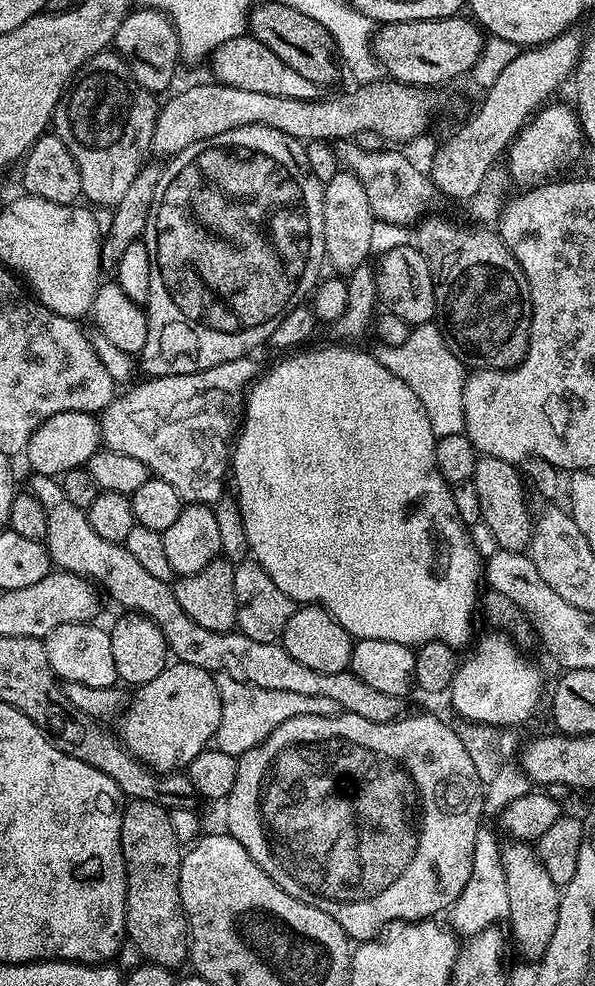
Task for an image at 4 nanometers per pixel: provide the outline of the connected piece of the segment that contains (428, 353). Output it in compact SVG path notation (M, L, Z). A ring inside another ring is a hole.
M417 324L411 329L402 342L402 346L386 346L377 343L371 349L372 357L390 374L398 374L414 394L418 394L418 402L426 410L426 418L430 418L430 430L439 438L446 434L458 434L464 431L464 414L460 410L460 398L464 389L466 365L454 354L450 354L450 346L446 346L446 338L442 338L439 324Z

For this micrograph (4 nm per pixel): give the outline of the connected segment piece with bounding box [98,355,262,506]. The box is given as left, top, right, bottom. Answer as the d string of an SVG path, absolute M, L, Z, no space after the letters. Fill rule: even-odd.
M247 355L194 374L153 376L144 378L141 384L133 383L124 390L129 392L121 391L99 413L103 447L118 454L130 454L130 458L138 458L138 462L145 463L155 479L170 482L170 486L178 490L181 501L215 505L226 492L224 479L227 481L230 476L232 449L242 423L246 393L262 372L259 362L252 359L256 358Z

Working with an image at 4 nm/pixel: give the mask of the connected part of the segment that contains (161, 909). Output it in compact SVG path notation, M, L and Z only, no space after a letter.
M129 799L123 805L122 826L120 827L120 845L122 846L122 858L124 859L124 873L128 879L128 889L126 890L126 918L124 919L124 931L127 939L143 954L145 961L150 964L157 964L169 970L176 970L180 963L189 959L188 945L188 919L184 917L184 907L180 897L180 858L182 855L182 846L178 838L174 838L174 826L170 826L168 817L169 809L164 808L154 800L133 800Z

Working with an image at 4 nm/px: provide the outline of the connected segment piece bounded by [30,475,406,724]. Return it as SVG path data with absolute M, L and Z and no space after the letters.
M33 475L31 479L30 490L46 510L46 543L53 565L65 572L80 573L105 593L108 591L121 604L121 609L138 612L153 620L166 638L169 653L179 663L198 666L213 674L225 672L230 674L230 678L253 684L256 688L291 690L293 694L331 698L338 702L341 710L358 714L358 718L366 718L366 722L385 724L405 715L405 697L373 690L351 670L322 674L318 670L310 670L310 666L302 666L302 662L297 662L295 658L290 658L283 643L263 644L254 642L254 638L239 630L215 632L206 630L206 626L198 626L198 622L194 622L194 618L190 618L190 614L186 614L186 610L178 606L178 598L174 598L169 581L153 578L123 544L106 542L95 532L94 526L90 526L88 521L87 511L74 506L74 502L66 498L59 479L38 475Z

